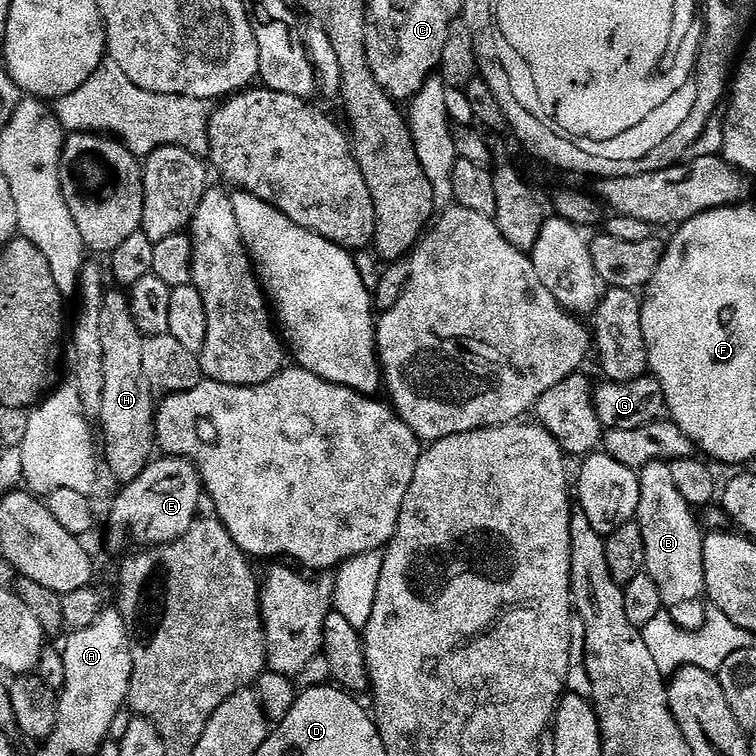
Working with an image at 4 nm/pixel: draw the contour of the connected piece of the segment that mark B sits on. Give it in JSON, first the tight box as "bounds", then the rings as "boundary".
{"bounds":[635,460,705,610],"boundary":[[[659,460],[650,462],[645,468],[639,469],[640,501],[636,511],[635,523],[642,530],[642,542],[646,542],[646,562],[644,572],[654,578],[654,586],[662,594],[662,602],[669,609],[677,610],[683,604],[692,604],[699,596],[705,595],[704,590],[704,537],[697,513],[692,505],[678,494],[678,485],[674,482],[671,463]]]}

